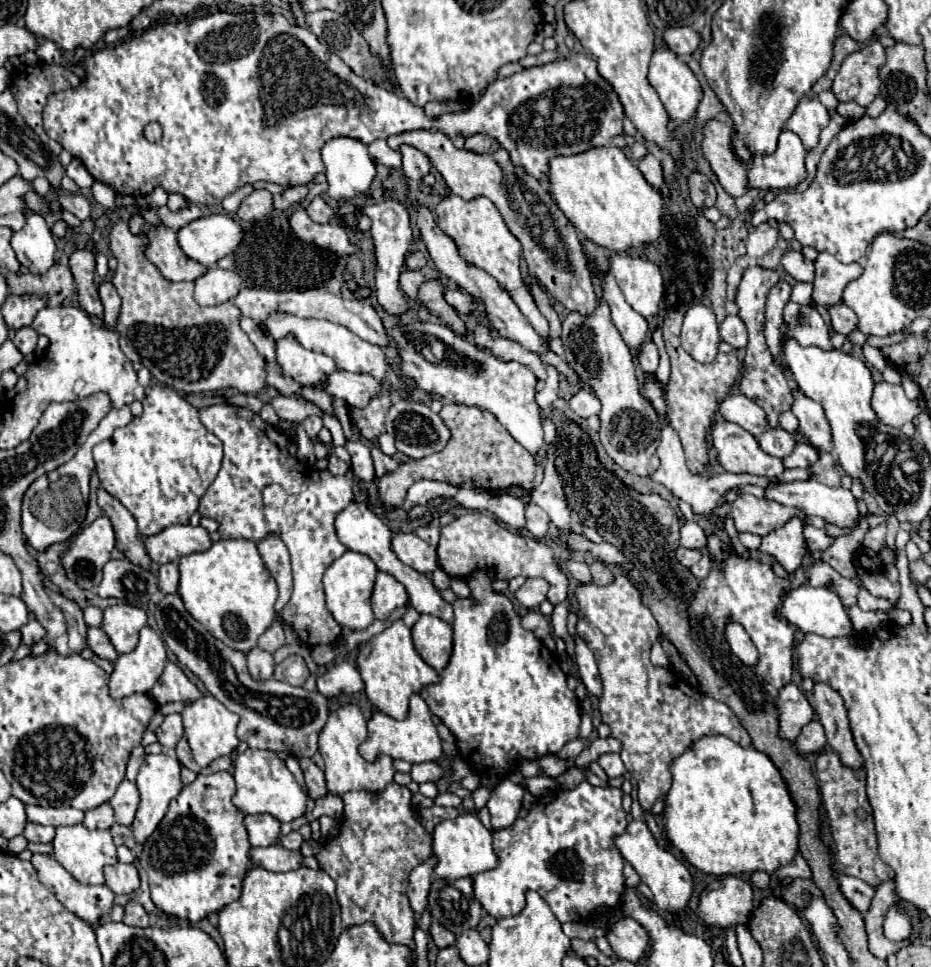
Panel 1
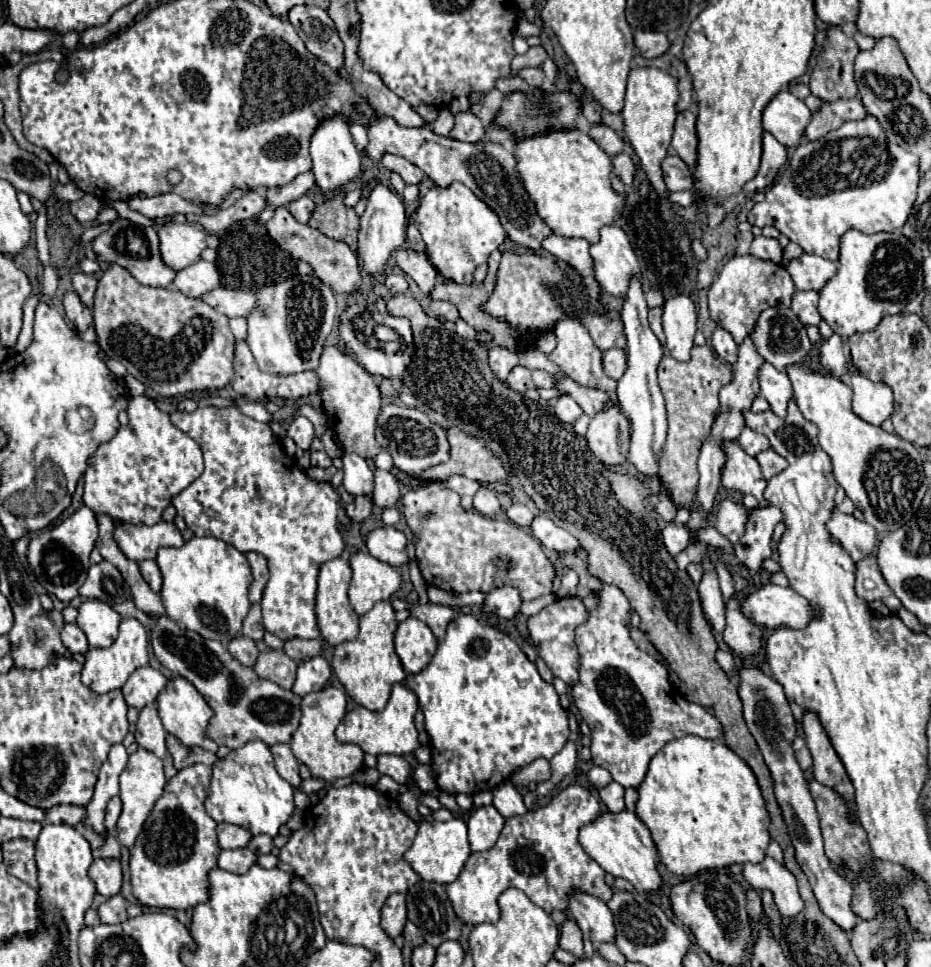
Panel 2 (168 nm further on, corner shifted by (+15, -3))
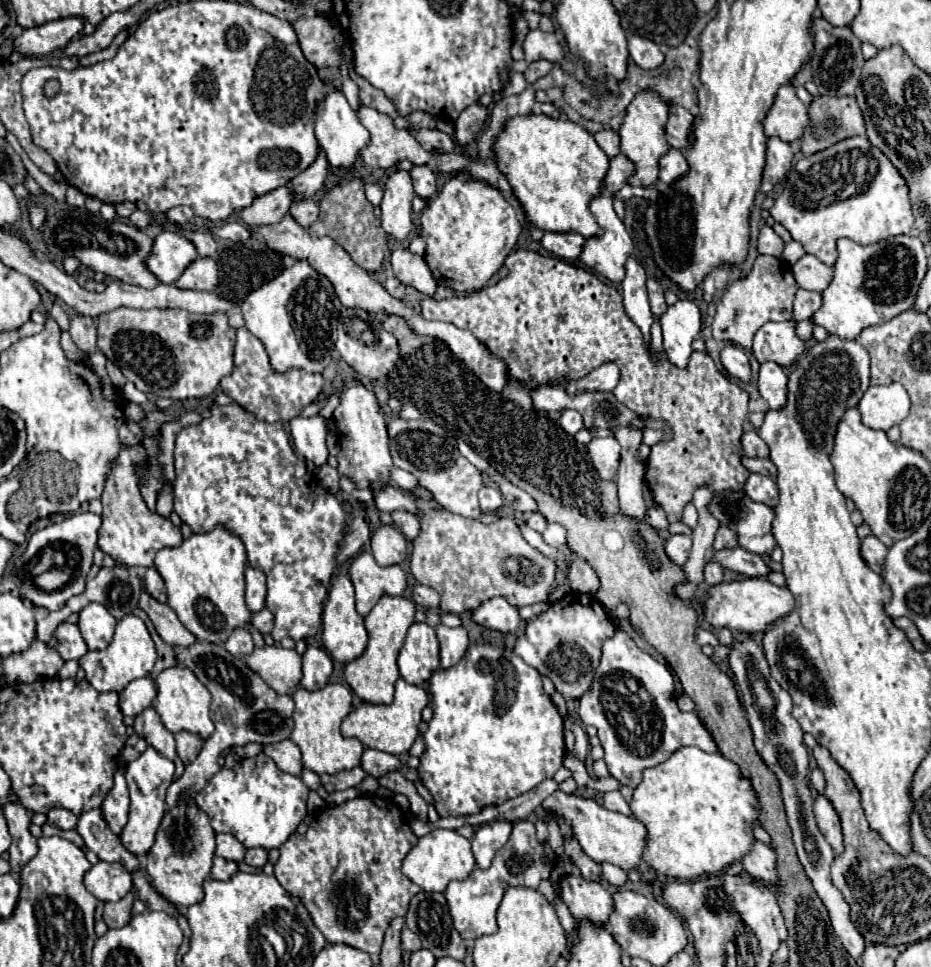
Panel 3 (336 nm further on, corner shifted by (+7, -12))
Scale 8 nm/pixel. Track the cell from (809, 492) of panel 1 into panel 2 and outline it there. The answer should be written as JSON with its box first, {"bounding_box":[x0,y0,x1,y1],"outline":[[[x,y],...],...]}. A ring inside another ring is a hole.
{"bounding_box":[826,509,878,561],"outline":[[[838,509],[832,511],[832,519],[826,523],[830,535],[840,541],[840,545],[850,553],[854,561],[860,561],[874,553],[878,543],[878,533],[866,521],[858,521],[852,515],[844,515]]]}

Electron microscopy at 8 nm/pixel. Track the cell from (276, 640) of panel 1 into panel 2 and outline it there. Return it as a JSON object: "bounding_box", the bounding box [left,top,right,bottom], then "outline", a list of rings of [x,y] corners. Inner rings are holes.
{"bounding_box":[242,603,264,641],"outline":[[[254,603],[250,607],[250,613],[248,617],[244,619],[244,627],[242,627],[242,633],[254,641],[260,641],[264,637],[264,625],[262,625],[262,611],[260,611],[260,605]]]}

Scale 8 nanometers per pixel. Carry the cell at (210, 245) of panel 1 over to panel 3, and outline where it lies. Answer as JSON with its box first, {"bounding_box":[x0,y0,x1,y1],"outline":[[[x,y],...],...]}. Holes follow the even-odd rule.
{"bounding_box":[146,228,200,284],"outline":[[[166,228],[154,238],[152,254],[146,264],[148,264],[148,270],[160,282],[172,284],[182,276],[188,264],[192,264],[198,258],[200,256],[196,252],[196,246],[188,238],[184,238],[178,230]]]}

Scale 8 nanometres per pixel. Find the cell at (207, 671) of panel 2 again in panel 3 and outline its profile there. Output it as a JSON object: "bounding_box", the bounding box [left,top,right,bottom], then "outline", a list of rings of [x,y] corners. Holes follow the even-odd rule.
{"bounding_box":[166,644,294,808],"outline":[[[192,644],[186,648],[184,656],[176,656],[180,666],[190,668],[196,678],[208,688],[208,692],[212,694],[212,722],[216,726],[214,734],[204,742],[198,758],[194,762],[190,762],[184,768],[184,774],[170,784],[168,794],[166,794],[166,804],[172,808],[176,804],[180,804],[180,792],[184,788],[192,790],[192,796],[204,788],[204,784],[208,784],[208,780],[220,770],[218,766],[218,758],[220,752],[224,748],[230,746],[244,746],[250,742],[260,742],[260,744],[274,744],[274,742],[282,742],[286,738],[290,738],[292,734],[292,712],[294,712],[294,704],[290,696],[282,696],[282,694],[274,694],[274,690],[256,674],[248,668],[244,658],[236,658],[232,656],[224,646],[218,644]]]}

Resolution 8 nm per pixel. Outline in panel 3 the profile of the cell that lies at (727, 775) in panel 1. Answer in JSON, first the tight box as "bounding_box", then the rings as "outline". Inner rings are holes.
{"bounding_box":[630,746,760,880],"outline":[[[696,746],[680,748],[666,762],[644,770],[630,808],[648,828],[644,860],[656,872],[680,880],[718,874],[740,862],[752,850],[752,830],[760,814],[752,784],[740,768],[720,752],[708,754]]]}

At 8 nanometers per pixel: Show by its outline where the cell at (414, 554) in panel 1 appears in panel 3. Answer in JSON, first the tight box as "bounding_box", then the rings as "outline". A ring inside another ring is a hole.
{"bounding_box":[372,526,408,566],"outline":[[[380,526],[372,534],[372,556],[380,566],[402,564],[408,556],[408,540],[394,526]]]}

